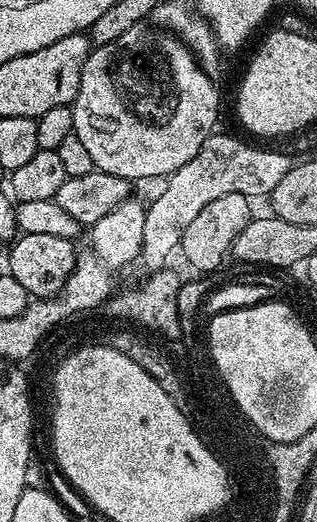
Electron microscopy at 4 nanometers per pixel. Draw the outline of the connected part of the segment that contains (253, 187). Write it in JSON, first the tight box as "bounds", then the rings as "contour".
{"bounds":[140,134,292,270],"contour":[[[212,134],[206,139],[204,146],[200,146],[200,150],[196,150],[196,158],[192,158],[192,162],[184,162],[184,166],[180,166],[180,170],[170,173],[168,179],[163,183],[167,184],[163,186],[162,193],[154,201],[149,201],[140,257],[140,264],[143,264],[146,270],[157,270],[163,267],[169,261],[166,259],[173,252],[179,251],[182,232],[188,230],[188,222],[192,222],[192,218],[196,218],[196,214],[200,214],[200,210],[204,210],[204,206],[208,206],[208,202],[212,202],[216,198],[224,198],[224,194],[244,194],[251,198],[269,197],[276,182],[280,182],[280,178],[284,178],[284,174],[288,174],[288,170],[292,167],[292,160],[289,160],[282,152],[269,152],[266,148],[253,148],[252,145],[245,144],[244,141],[237,140],[234,136],[218,135]]]}

